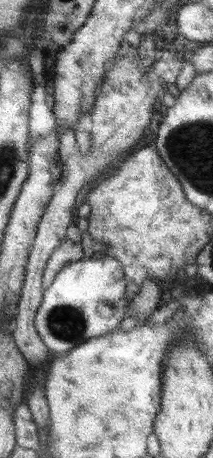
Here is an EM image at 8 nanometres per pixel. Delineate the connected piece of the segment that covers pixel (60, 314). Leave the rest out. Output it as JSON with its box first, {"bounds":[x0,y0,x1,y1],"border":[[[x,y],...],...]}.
{"bounds":[37,257,129,355],"border":[[[91,257],[67,265],[45,291],[45,301],[37,313],[37,329],[53,351],[65,355],[71,349],[95,339],[115,333],[121,321],[129,315],[129,281],[125,265],[115,257]]]}

